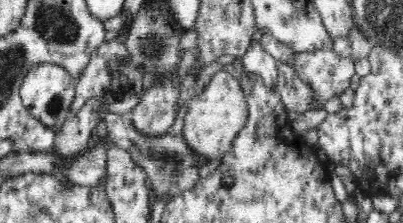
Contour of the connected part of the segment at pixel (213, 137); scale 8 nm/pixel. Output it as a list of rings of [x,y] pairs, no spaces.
[[[221,68],[211,76],[211,81],[205,89],[188,101],[182,133],[199,156],[207,160],[222,158],[231,148],[239,132],[247,126],[247,118],[249,118],[249,105],[241,83],[227,72],[227,68]]]

